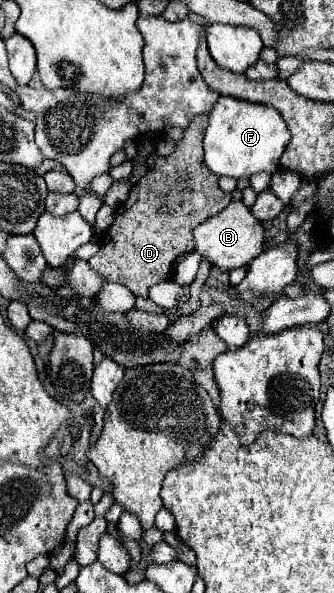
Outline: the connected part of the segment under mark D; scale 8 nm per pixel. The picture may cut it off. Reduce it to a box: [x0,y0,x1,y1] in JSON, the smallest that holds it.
[88,114,231,298]

